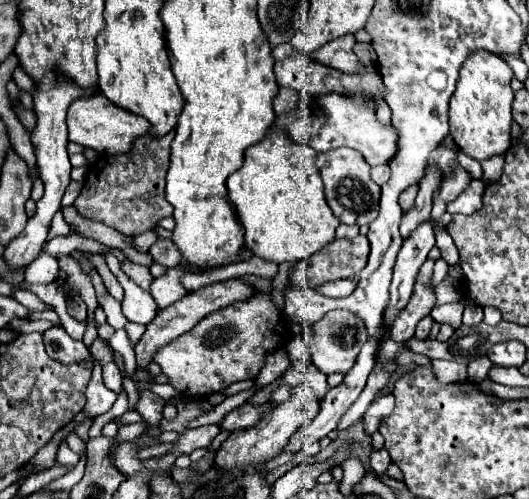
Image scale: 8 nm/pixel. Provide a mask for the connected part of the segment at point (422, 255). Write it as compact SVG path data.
M425 222L413 232L401 246L401 252L397 256L397 264L393 270L393 280L389 286L389 308L385 308L385 332L389 332L393 320L399 316L399 312L407 306L413 284L417 280L417 272L421 264L427 260L429 250L435 246L435 234L431 228L431 222Z

